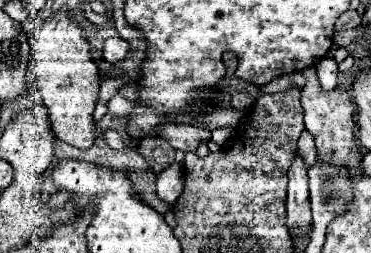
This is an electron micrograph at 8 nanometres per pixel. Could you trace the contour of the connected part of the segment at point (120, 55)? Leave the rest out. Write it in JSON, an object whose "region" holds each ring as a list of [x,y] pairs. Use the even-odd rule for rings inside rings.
{"region":[[[113,36],[113,38],[107,38],[105,40],[105,46],[103,46],[103,58],[113,62],[113,64],[119,64],[123,62],[127,56],[131,54],[131,44],[119,36]]]}

